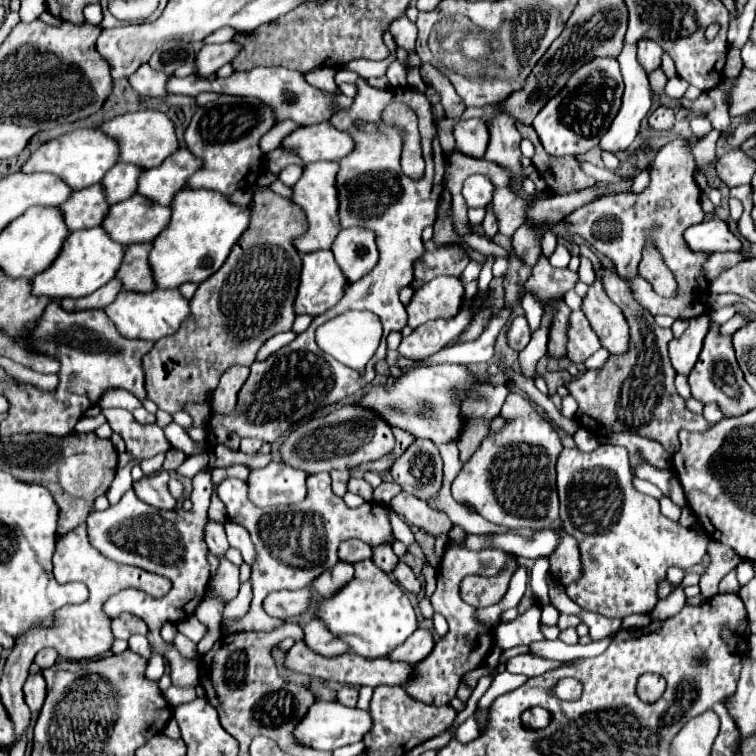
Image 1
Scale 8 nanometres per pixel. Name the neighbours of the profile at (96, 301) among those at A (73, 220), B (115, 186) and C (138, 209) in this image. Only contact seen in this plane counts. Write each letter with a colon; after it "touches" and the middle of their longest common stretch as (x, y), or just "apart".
A: apart
B: apart
C: apart

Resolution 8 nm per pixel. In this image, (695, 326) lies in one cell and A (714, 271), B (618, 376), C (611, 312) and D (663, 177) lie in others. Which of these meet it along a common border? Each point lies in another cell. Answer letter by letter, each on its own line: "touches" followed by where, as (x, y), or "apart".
A: apart
B: touches (669, 357)
C: apart
D: touches (696, 316)

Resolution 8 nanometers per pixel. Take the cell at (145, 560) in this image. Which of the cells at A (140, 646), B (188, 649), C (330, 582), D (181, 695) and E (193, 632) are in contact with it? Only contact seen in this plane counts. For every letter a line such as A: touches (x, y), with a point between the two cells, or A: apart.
A: touches (149, 644)
B: touches (181, 654)
C: apart
D: touches (183, 687)
E: touches (185, 618)

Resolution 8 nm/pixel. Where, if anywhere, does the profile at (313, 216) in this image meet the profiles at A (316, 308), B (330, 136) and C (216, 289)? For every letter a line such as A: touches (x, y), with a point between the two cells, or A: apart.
A: touches (315, 250)
B: touches (321, 160)
C: touches (304, 231)

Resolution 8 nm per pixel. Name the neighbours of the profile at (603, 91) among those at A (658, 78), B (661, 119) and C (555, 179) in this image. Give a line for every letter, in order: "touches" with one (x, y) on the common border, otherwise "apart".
A: apart
B: apart
C: touches (555, 156)

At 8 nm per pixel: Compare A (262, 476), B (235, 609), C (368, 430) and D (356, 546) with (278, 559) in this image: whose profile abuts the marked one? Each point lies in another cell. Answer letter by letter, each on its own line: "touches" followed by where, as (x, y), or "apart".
A: touches (297, 502)
B: touches (249, 605)
C: touches (318, 472)
D: touches (351, 538)

